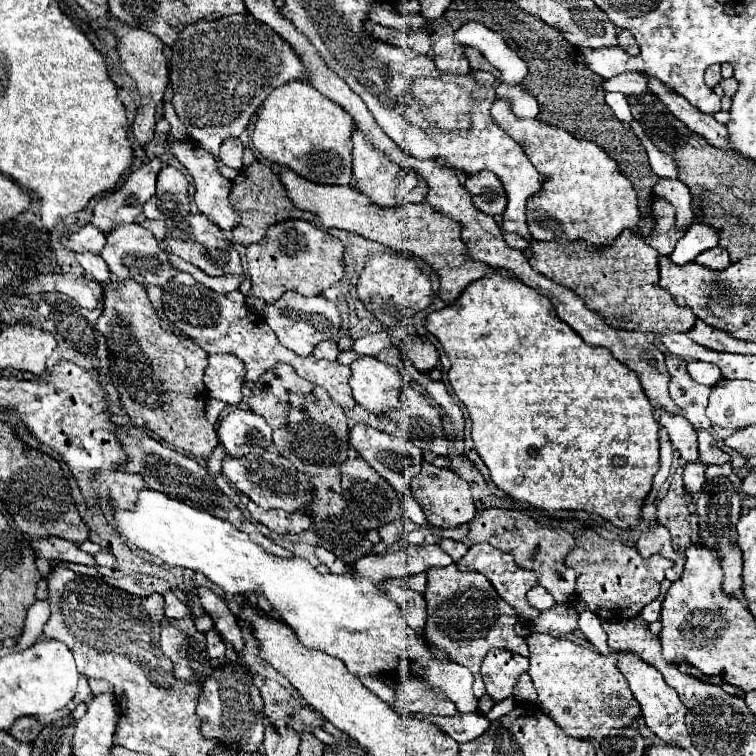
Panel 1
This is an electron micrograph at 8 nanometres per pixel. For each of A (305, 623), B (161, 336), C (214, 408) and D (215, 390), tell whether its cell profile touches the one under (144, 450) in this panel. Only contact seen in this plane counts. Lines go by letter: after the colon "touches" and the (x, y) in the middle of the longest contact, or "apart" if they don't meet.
A: touches (205, 511)
B: touches (187, 454)
C: apart
D: apart

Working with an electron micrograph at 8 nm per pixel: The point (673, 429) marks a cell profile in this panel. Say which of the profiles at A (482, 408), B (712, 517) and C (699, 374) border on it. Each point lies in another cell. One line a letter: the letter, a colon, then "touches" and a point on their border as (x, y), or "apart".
A: touches (657, 418)
B: apart
C: apart

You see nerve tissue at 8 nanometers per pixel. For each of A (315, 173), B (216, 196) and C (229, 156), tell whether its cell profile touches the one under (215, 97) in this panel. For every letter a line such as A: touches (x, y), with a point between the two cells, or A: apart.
A: touches (273, 89)
B: touches (213, 156)
C: touches (219, 155)

